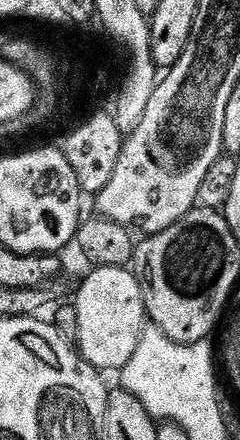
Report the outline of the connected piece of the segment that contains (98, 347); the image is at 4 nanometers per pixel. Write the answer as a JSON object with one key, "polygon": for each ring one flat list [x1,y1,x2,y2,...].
{"polygon":[[98,265,87,270,89,273,80,281,76,289,74,304,78,315,78,327,74,334,75,344,78,352,85,361,88,361,98,371,112,369,119,371,124,366,126,359,134,355,134,347,138,343,140,334,146,328,146,314,142,303,142,291,131,268,123,265]]}

